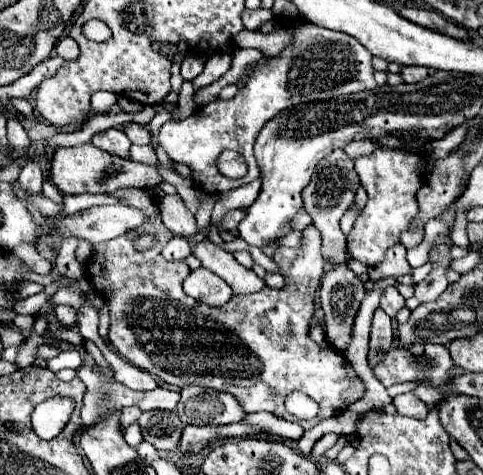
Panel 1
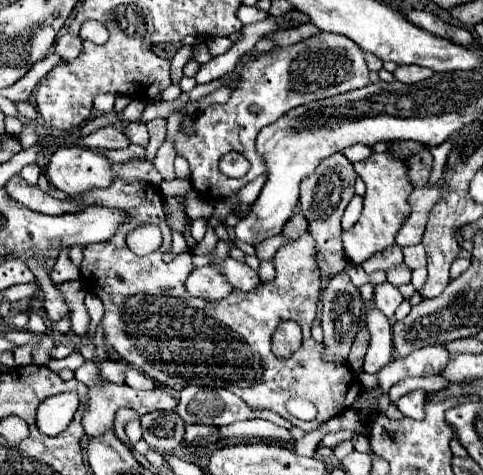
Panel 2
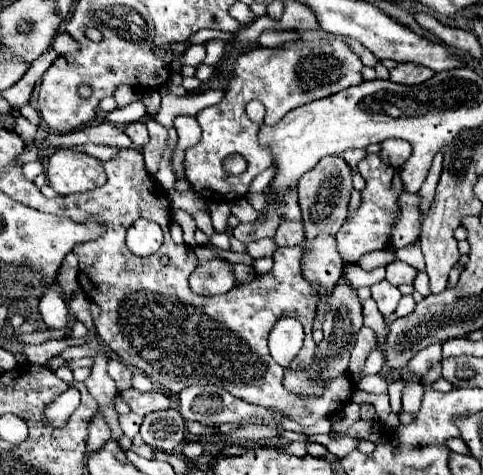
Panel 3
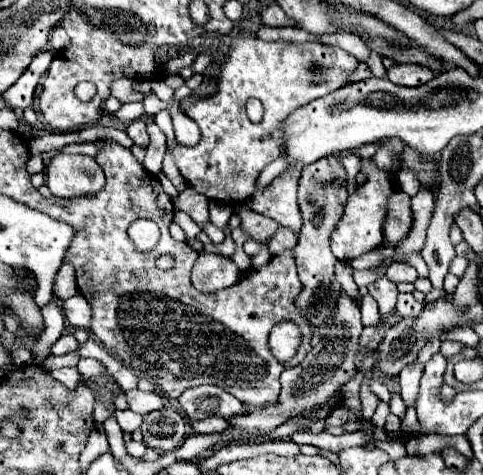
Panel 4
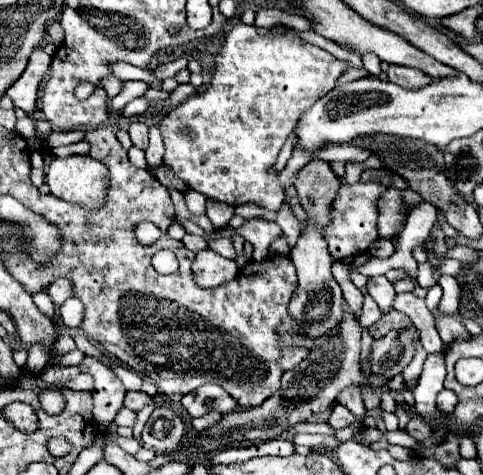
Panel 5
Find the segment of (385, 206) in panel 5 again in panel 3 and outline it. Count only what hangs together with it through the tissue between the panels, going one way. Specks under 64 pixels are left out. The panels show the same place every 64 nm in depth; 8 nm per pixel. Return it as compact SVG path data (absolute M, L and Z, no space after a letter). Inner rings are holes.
M400 194L400 216L396 218L394 230L392 230L392 240L390 246L392 248L404 248L410 246L418 240L420 234L420 208L418 208L418 196L416 194Z

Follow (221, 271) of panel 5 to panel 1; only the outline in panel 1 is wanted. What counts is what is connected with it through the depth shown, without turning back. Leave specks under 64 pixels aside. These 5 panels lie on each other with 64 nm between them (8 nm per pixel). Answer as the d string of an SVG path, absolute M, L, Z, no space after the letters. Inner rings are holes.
M206 268L190 272L190 276L184 280L184 292L198 302L204 302L214 308L224 306L232 296L232 288L220 276Z

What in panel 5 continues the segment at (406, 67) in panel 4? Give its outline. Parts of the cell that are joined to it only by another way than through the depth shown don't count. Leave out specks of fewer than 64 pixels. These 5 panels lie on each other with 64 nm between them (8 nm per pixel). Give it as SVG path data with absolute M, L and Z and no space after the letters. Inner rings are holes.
M394 64L388 68L388 80L402 86L402 88L422 88L432 82L430 76L426 76L424 72L420 72L416 68L394 66Z

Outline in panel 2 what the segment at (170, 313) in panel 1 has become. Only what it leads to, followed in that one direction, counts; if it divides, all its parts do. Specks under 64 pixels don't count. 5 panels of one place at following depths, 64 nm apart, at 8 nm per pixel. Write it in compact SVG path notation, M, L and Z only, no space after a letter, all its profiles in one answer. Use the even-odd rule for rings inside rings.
M20 174L12 176L4 188L16 202L30 210L40 210L42 214L76 214L88 206L104 206L128 216L128 222L116 230L116 236L102 244L84 246L80 282L104 304L102 328L106 344L110 344L124 362L148 374L158 386L172 390L182 390L188 384L226 388L248 406L270 408L306 432L346 412L362 392L356 374L350 372L348 366L324 362L320 346L310 336L320 296L320 274L316 266L316 242L308 232L280 246L274 256L276 278L272 282L260 282L252 292L232 290L224 300L208 302L192 298L186 292L184 282L194 269L190 252L174 256L170 264L162 262L162 254L172 250L172 238L170 226L166 224L164 196L158 186L116 178L108 188L84 192L78 202L54 200L40 188L26 184ZM140 224L156 224L164 236L162 246L148 256L136 256L126 246L126 234ZM284 320L298 322L304 340L300 350L288 360L278 360L270 350L270 338ZM292 396L310 398L310 402L315 399L312 404L318 416L310 421L296 420L286 410L286 402Z

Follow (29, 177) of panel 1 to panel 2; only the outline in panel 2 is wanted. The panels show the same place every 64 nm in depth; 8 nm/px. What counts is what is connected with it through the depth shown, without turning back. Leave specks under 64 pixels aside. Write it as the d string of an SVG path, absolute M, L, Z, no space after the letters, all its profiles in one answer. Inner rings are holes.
M28 164L28 166L24 166L22 168L22 178L28 182L28 184L36 184L38 182L38 174L40 174L40 166L38 164Z

